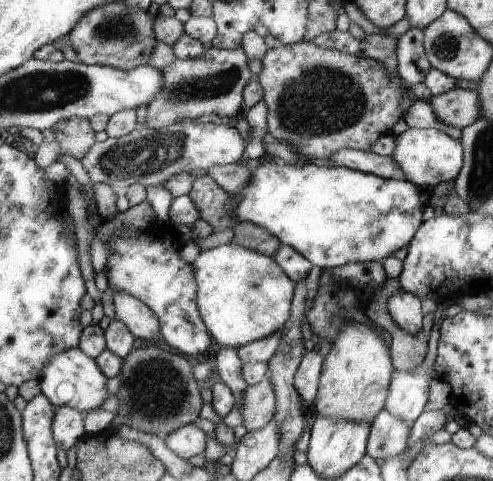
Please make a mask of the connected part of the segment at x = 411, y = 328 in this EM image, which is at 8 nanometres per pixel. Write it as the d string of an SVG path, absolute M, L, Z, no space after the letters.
M406 290L397 291L389 297L387 308L393 322L407 335L416 336L423 327L421 298Z

